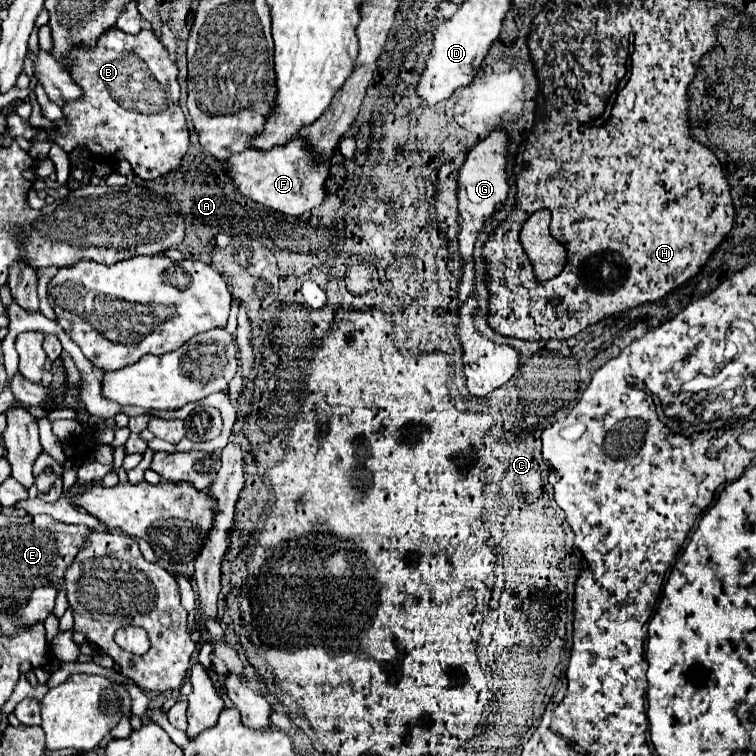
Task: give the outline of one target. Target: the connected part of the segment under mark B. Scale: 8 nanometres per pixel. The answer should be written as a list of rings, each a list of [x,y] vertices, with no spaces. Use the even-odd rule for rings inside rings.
[[[110,28],[98,40],[96,50],[74,50],[72,58],[74,64],[68,66],[68,72],[84,90],[84,96],[74,102],[68,102],[62,108],[66,122],[56,122],[58,132],[50,132],[50,138],[66,152],[70,152],[76,146],[86,146],[98,156],[128,160],[132,164],[132,172],[144,180],[152,180],[168,174],[170,170],[176,170],[180,166],[182,156],[188,150],[188,128],[178,104],[178,66],[170,60],[166,48],[160,44],[154,32],[140,30],[136,36],[132,36],[120,32],[118,28]]]

